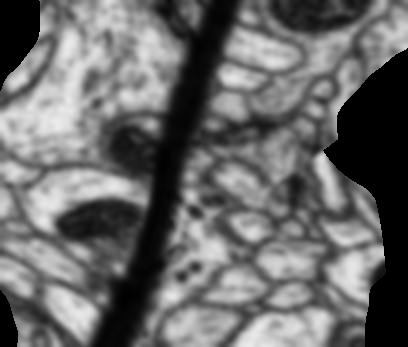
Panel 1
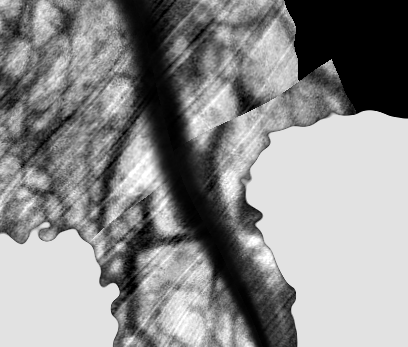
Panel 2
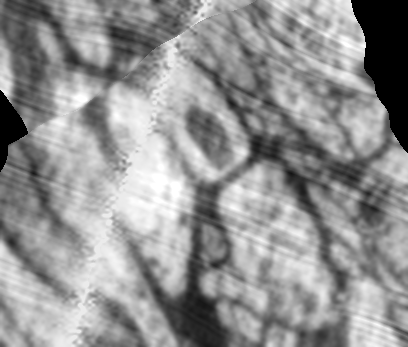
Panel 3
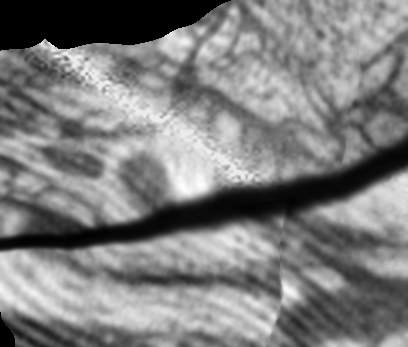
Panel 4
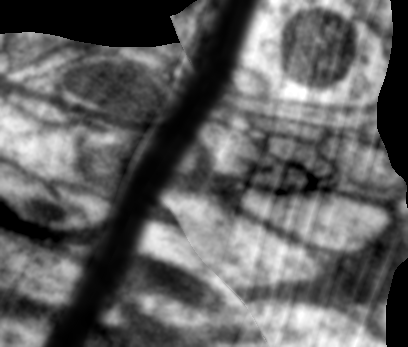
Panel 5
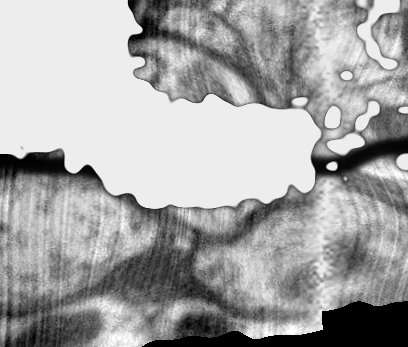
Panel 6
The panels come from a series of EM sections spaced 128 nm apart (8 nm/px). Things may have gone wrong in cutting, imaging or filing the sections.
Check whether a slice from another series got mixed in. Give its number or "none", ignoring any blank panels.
1

